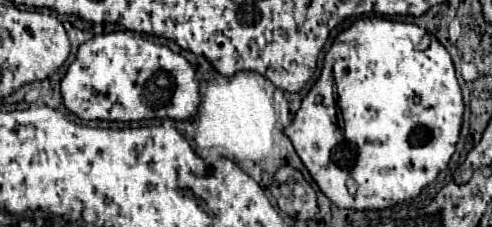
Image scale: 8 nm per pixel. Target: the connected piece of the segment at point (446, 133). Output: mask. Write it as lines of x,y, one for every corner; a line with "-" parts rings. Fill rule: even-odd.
364,17
336,35
324,57
320,77
302,99
298,113
284,131
302,163
332,203
354,209
384,209
390,207
390,203
418,197
422,187
434,181
448,165
456,149
462,113
462,91
452,57
434,35
414,23
-
416,95
420,97
418,103
414,101
-
338,111
344,117
344,133
336,131
-
350,177
352,191
348,185

